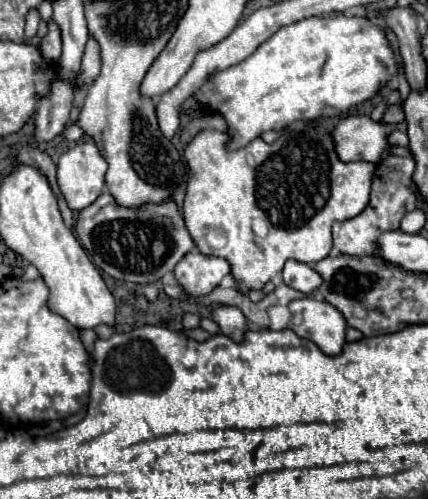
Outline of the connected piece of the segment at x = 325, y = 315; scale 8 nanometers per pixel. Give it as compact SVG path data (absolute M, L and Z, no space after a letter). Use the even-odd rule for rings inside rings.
M305 296L293 300L289 304L289 312L293 316L293 324L289 324L289 328L295 330L297 336L315 342L329 356L339 354L345 344L347 324L335 306L315 300L313 296ZM295 316L299 316L301 322L295 322Z

